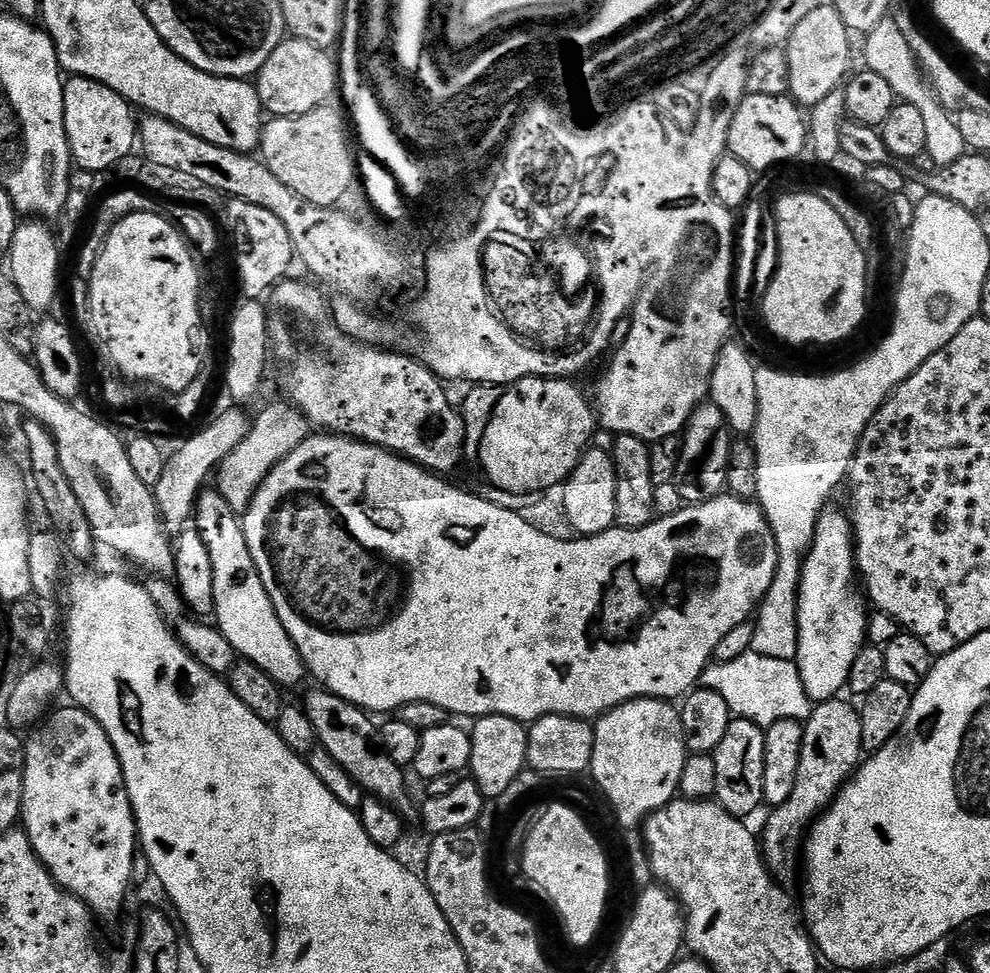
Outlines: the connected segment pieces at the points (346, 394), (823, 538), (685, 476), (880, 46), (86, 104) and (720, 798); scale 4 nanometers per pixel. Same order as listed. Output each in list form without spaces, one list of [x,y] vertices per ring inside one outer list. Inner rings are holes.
[[[285,278],[281,280],[266,296],[268,346],[271,359],[274,361],[274,364],[280,367],[280,384],[284,387],[286,394],[284,396],[305,416],[313,429],[323,430],[328,434],[355,438],[366,444],[375,444],[377,448],[384,448],[387,452],[392,452],[396,456],[402,456],[405,460],[410,460],[413,464],[419,464],[420,467],[428,469],[433,474],[448,474],[444,472],[454,471],[460,464],[464,424],[457,409],[447,401],[446,394],[444,393],[445,385],[417,359],[412,358],[410,360],[406,356],[399,356],[396,352],[388,352],[392,350],[381,350],[379,347],[361,344],[345,336],[339,327],[333,323],[330,316],[324,313],[324,308],[320,305],[320,296],[316,293],[315,286],[317,287],[317,285],[315,283],[312,283],[313,285],[303,284],[300,280],[292,279]]]
[[[829,506],[820,513],[812,544],[804,555],[800,599],[796,602],[798,646],[794,663],[813,702],[839,697],[845,691],[850,666],[854,666],[854,658],[866,647],[869,613],[864,612],[865,601],[862,596],[860,601],[856,593],[857,576],[851,521],[841,509],[839,512],[835,506]]]
[[[711,402],[699,404],[698,407],[690,414],[683,431],[678,437],[678,451],[676,453],[676,469],[672,475],[671,484],[676,487],[678,494],[684,499],[685,505],[704,504],[708,500],[713,500],[716,496],[721,495],[727,489],[726,470],[728,469],[728,457],[712,456],[712,443],[720,436],[720,431],[725,431],[724,415],[718,406]]]
[[[895,19],[880,20],[878,26],[874,26],[874,30],[867,32],[863,40],[864,60],[868,63],[865,64],[867,71],[886,78],[886,82],[890,82],[890,90],[894,90],[896,97],[903,103],[914,106],[922,114],[926,128],[924,151],[927,158],[933,160],[933,165],[943,166],[965,155],[966,149],[962,142],[962,134],[958,131],[953,113],[947,112],[936,99],[936,93],[932,91],[916,56],[912,53],[912,47],[906,42]]]
[[[72,76],[64,86],[64,129],[70,146],[73,165],[81,173],[95,174],[113,168],[128,156],[133,155],[138,144],[138,120],[132,117],[133,109],[127,100],[123,100],[114,90],[96,80],[84,76]]]
[[[733,717],[722,742],[712,757],[715,762],[715,786],[717,803],[727,813],[740,819],[747,819],[756,808],[763,805],[762,778],[765,776],[765,731],[748,719]]]

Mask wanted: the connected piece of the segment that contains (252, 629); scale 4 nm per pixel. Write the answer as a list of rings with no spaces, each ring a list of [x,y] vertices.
[[[197,495],[195,499],[194,528],[200,533],[208,564],[212,568],[211,611],[216,612],[215,627],[230,642],[237,657],[258,666],[281,689],[296,688],[303,682],[304,676],[306,680],[304,660],[278,622],[276,611],[266,594],[266,586],[262,586],[262,578],[250,558],[241,521],[235,515],[220,513],[225,504],[221,496],[204,495]]]

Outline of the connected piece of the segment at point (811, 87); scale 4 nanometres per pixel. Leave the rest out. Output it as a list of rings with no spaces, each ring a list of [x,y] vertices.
[[[831,4],[818,6],[798,23],[786,43],[788,87],[797,105],[811,108],[843,83],[849,71],[850,39],[844,19]]]

